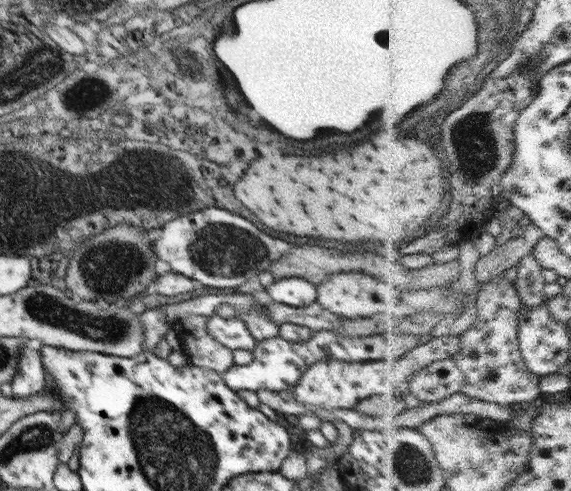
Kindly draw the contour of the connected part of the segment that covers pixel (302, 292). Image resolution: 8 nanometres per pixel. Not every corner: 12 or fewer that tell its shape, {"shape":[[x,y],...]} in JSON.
{"shape":[[304,278],[275,279],[266,297],[304,307],[317,301],[316,286]]}

